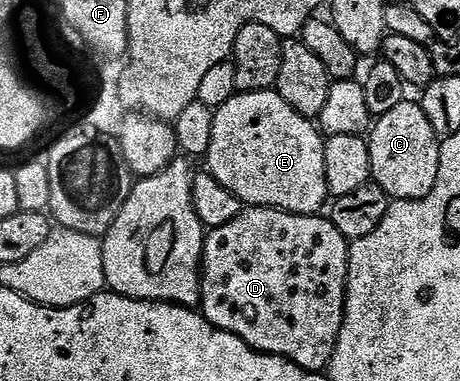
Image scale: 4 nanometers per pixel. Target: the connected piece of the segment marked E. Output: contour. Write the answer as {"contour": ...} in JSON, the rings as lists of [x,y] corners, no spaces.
{"contour":[[[274,89],[237,93],[228,103],[217,108],[213,141],[209,141],[205,162],[206,170],[213,178],[225,185],[225,189],[238,197],[243,205],[272,207],[294,215],[317,215],[324,210],[329,199],[325,181],[324,136],[312,120],[297,114]]]}

